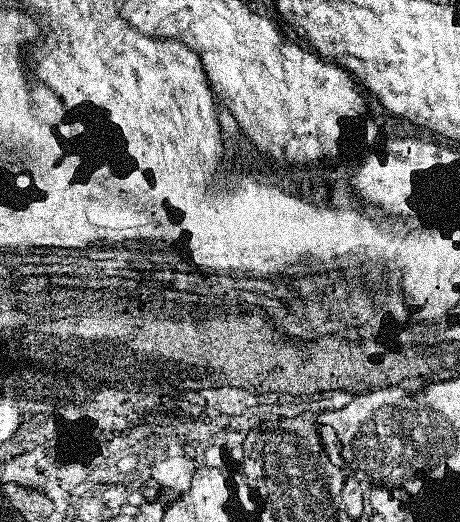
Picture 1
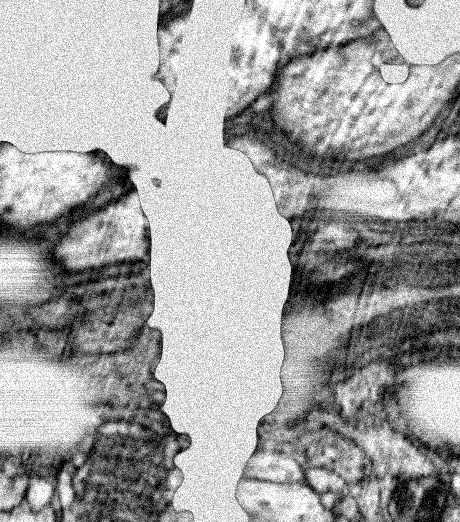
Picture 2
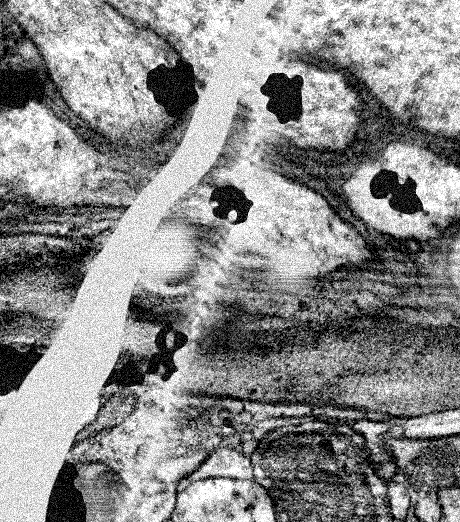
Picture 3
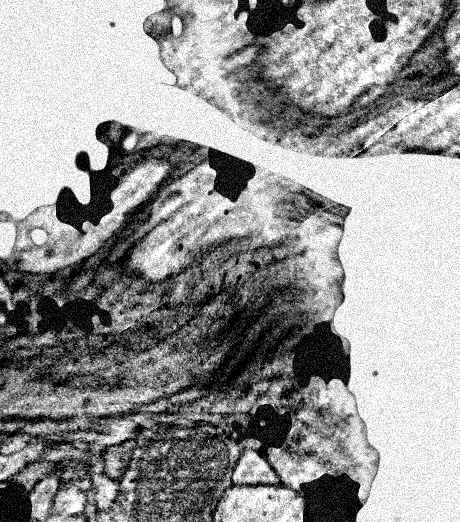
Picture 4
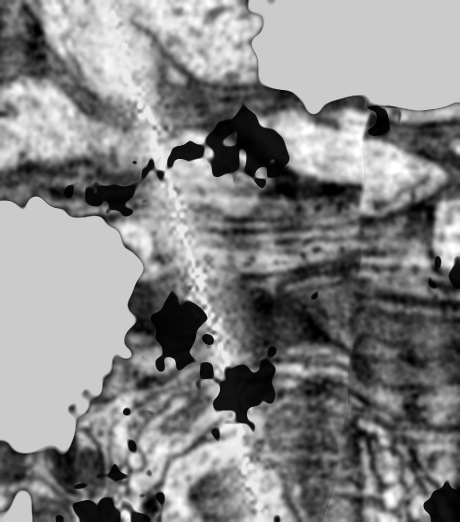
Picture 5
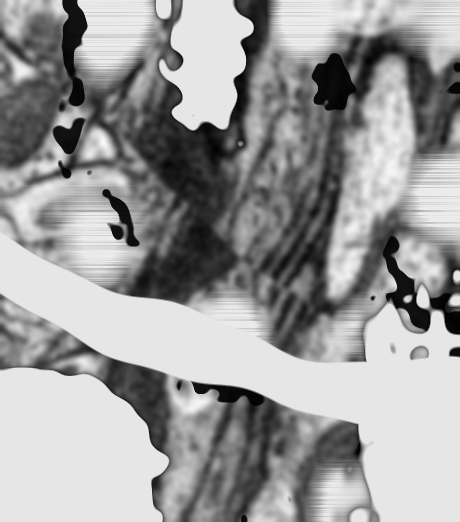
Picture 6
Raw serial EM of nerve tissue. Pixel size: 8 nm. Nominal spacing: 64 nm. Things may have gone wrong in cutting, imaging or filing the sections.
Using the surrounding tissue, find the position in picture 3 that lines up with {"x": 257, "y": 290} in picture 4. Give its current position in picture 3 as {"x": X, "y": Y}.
{"x": 241, "y": 317}

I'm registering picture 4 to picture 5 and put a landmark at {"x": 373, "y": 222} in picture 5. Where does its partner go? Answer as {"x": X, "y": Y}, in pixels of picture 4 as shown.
{"x": 61, "y": 267}

